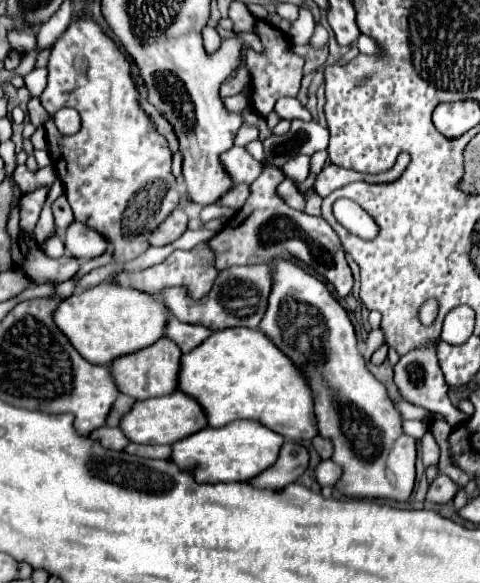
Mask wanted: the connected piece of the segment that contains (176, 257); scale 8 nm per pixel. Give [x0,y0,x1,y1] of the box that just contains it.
[128,242,220,300]

